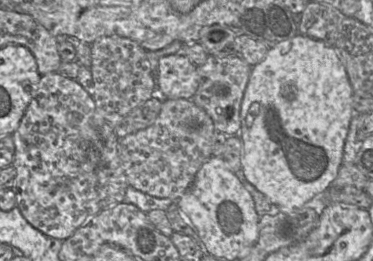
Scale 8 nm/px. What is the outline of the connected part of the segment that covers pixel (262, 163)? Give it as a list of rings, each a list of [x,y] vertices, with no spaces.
[[[297,34],[290,40],[270,46],[264,59],[252,67],[240,109],[241,127],[238,135],[242,141],[241,169],[247,181],[261,191],[272,204],[278,206],[282,212],[294,212],[305,207],[310,201],[323,196],[322,194],[329,189],[336,178],[343,163],[345,140],[351,119],[354,116],[353,96],[353,89],[346,69],[334,46],[302,34]]]

